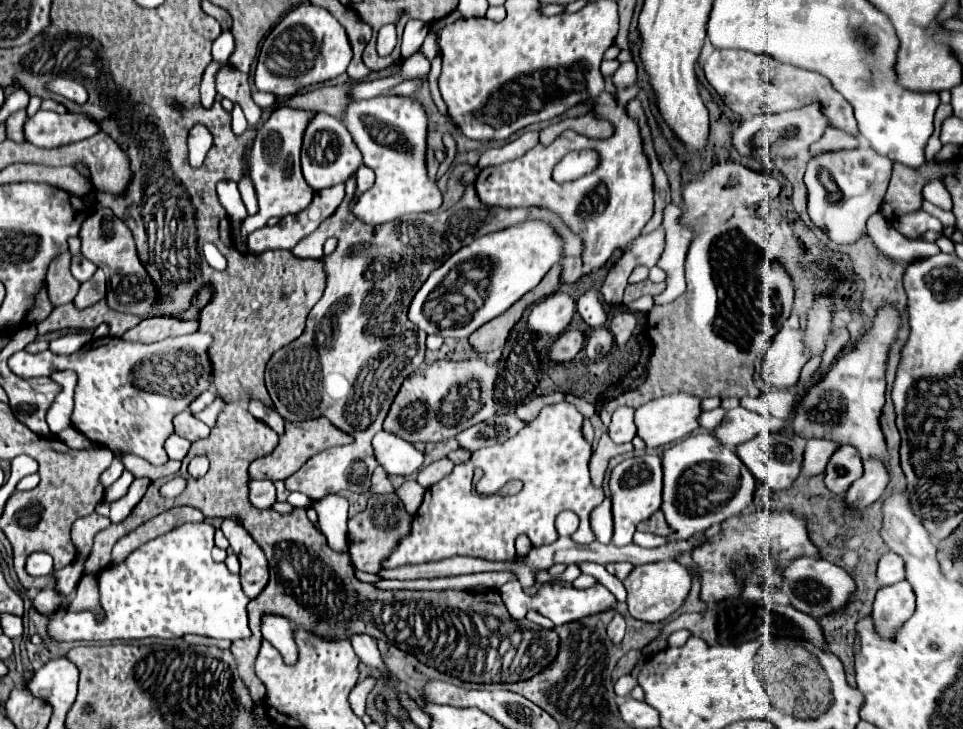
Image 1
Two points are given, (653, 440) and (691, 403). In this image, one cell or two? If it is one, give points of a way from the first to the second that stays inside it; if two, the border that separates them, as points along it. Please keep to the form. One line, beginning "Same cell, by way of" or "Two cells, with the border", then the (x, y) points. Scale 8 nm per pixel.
Same cell, by way of (670, 418)

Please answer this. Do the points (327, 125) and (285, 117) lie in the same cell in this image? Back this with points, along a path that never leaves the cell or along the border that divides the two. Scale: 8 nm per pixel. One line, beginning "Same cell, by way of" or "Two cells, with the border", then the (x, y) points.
Two cells, with the border (315, 113), (311, 122), (308, 122), (304, 130), (301, 147), (301, 171), (306, 182), (315, 192)

